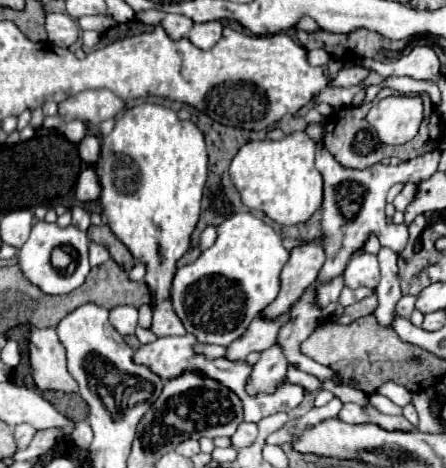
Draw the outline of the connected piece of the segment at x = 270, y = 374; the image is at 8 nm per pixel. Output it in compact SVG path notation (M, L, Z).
M273 345L271 349L265 349L261 353L261 359L253 365L249 383L247 383L247 393L273 393L281 381L285 381L287 373L287 357L283 357L283 347Z

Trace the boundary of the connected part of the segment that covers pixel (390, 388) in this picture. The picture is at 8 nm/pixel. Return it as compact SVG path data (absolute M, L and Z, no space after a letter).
M393 381L383 383L383 385L377 389L377 393L389 397L389 399L391 399L395 405L399 405L399 407L405 407L405 405L411 401L411 393L409 393L405 387L401 387L401 385L393 383Z

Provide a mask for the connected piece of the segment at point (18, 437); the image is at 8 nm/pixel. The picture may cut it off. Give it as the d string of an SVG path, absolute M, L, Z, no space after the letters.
M27 423L17 425L15 427L15 443L17 443L17 449L27 449L35 433L37 433L37 429L31 427L31 425L27 425Z

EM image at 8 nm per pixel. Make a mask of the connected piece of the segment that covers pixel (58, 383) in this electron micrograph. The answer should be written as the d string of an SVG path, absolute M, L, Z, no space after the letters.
M31 327L29 365L33 381L41 391L77 391L77 383L65 365L65 349L53 327Z

